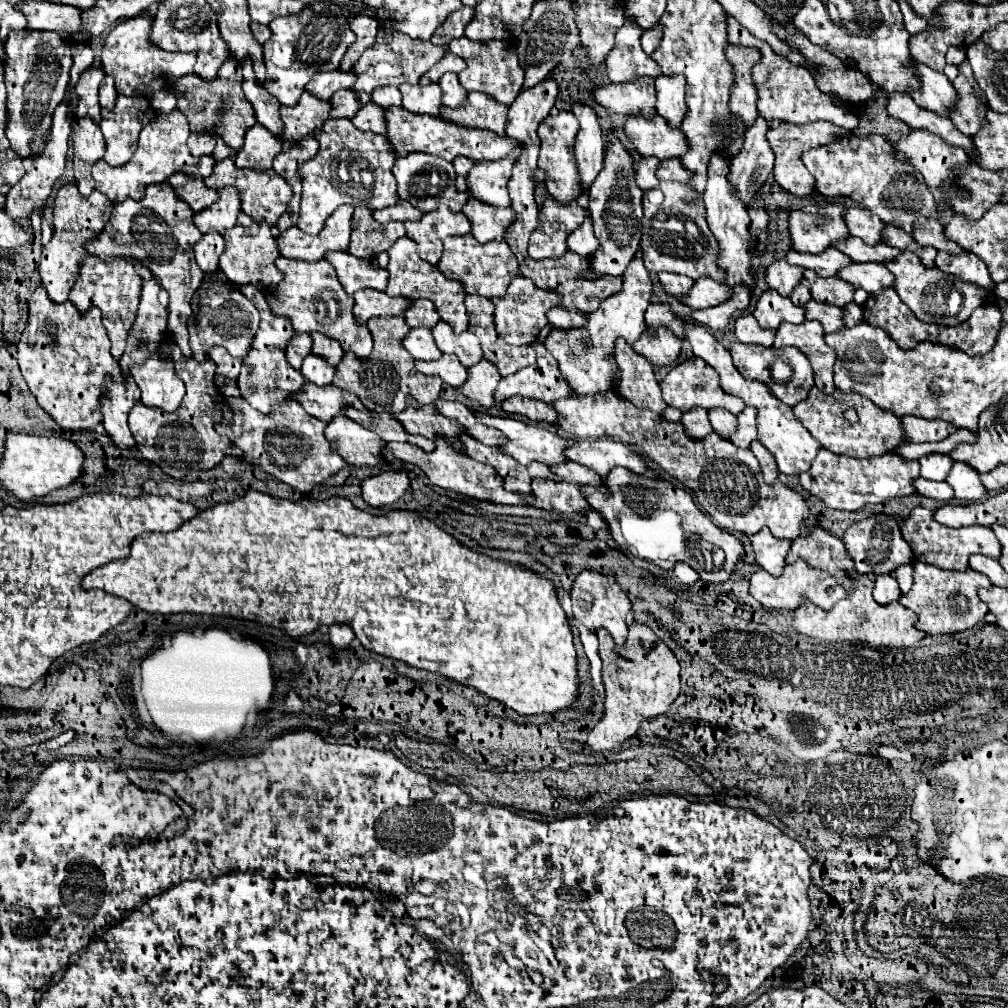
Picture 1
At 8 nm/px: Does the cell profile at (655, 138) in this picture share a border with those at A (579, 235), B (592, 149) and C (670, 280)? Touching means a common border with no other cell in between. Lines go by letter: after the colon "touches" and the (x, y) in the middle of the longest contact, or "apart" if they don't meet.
A: apart
B: apart
C: apart

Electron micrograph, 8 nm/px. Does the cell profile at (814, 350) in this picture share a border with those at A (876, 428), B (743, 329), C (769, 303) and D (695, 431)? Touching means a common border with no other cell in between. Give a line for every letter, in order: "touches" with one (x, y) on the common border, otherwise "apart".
A: touches (823, 392)
B: touches (774, 338)
C: touches (788, 322)
D: apart

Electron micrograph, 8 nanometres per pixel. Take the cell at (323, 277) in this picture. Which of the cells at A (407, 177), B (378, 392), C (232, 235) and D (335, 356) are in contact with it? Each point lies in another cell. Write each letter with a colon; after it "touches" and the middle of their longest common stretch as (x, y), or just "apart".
A: apart
B: touches (372, 346)
C: touches (280, 272)
D: touches (332, 339)

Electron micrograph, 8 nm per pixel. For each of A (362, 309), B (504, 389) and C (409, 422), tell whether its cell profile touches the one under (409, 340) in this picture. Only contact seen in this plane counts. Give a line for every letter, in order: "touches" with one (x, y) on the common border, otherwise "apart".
A: apart
B: apart
C: apart

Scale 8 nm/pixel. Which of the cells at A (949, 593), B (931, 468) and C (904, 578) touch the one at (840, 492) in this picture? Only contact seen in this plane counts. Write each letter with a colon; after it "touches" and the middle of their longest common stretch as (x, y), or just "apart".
A: apart
B: touches (919, 468)
C: apart

